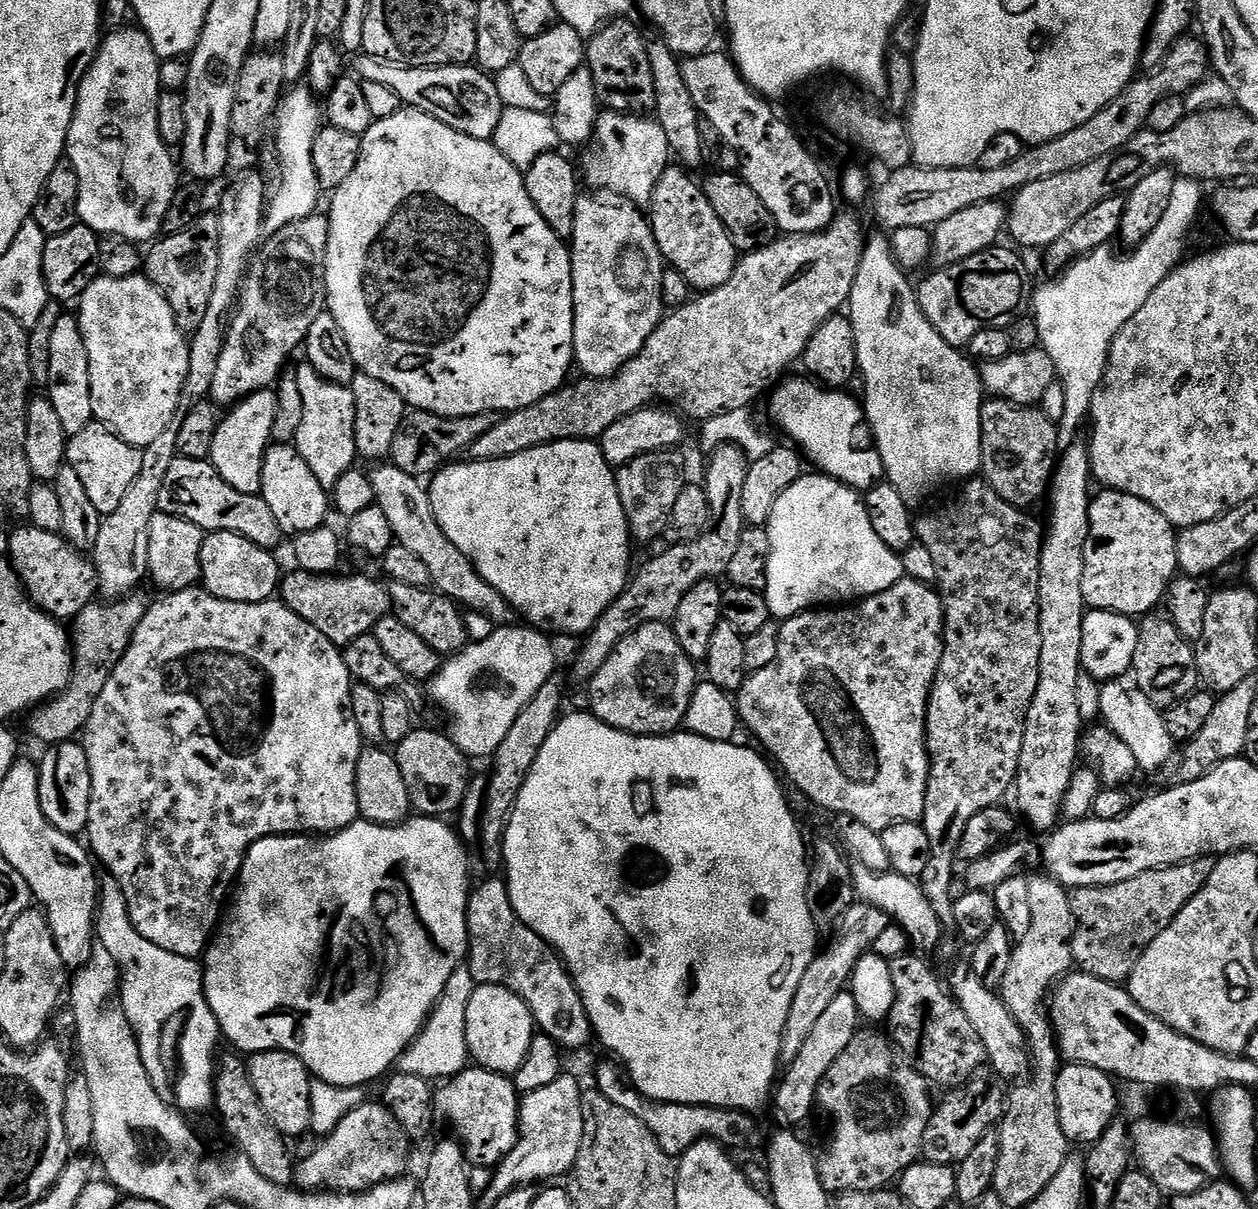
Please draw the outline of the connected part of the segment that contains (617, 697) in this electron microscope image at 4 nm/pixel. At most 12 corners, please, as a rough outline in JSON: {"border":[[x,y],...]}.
{"border":[[643,624],[594,674],[591,711],[633,734],[685,723],[697,665]]}

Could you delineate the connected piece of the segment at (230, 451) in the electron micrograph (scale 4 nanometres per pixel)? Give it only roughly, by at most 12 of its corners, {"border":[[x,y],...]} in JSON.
{"border":[[277,393],[247,396],[216,425],[210,463],[259,493]]}

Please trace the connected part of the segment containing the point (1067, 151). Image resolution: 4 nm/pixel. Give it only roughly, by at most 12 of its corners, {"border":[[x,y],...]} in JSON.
{"border":[[1181,36],[1090,122],[994,170],[909,166],[871,197],[884,230],[920,227],[1106,158],[1158,102],[1205,79]]}

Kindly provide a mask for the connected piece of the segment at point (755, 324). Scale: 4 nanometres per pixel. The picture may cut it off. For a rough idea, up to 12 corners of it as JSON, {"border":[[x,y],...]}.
{"border":[[859,222],[788,234],[471,459],[752,408],[847,305]]}

